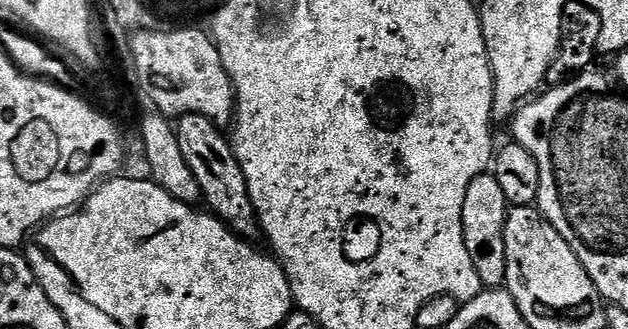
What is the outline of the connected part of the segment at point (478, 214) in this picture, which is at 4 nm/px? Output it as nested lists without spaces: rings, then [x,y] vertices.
[[[493,172],[476,176],[472,184],[468,184],[468,192],[464,196],[464,244],[468,248],[468,257],[476,264],[476,272],[480,276],[483,287],[502,288],[506,285],[508,272],[508,248],[504,248],[504,228],[510,211],[510,201],[500,188],[500,180],[496,180]]]

